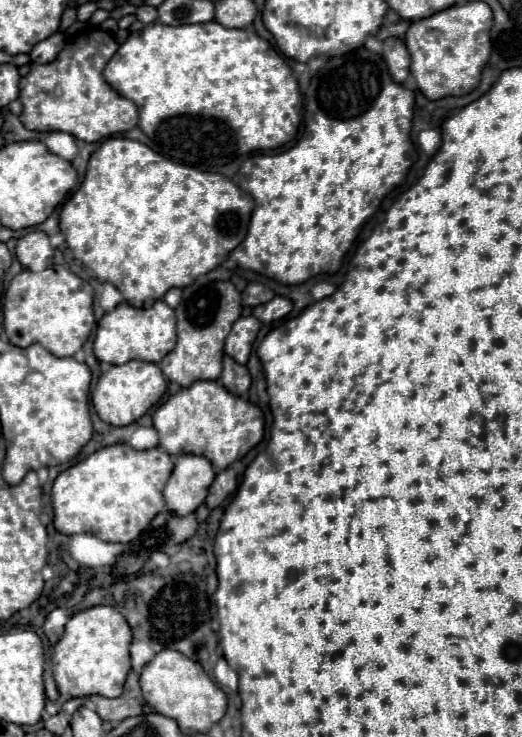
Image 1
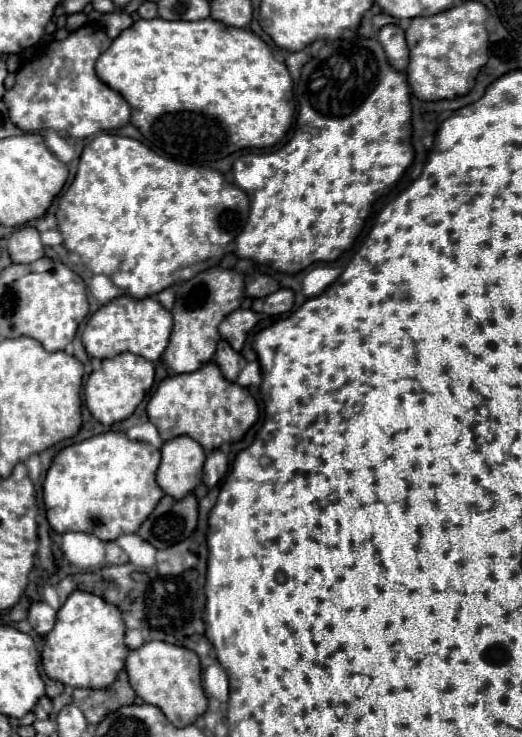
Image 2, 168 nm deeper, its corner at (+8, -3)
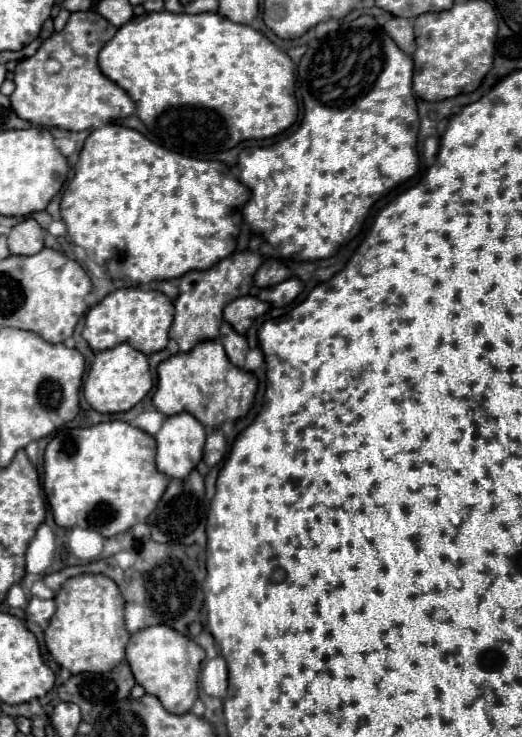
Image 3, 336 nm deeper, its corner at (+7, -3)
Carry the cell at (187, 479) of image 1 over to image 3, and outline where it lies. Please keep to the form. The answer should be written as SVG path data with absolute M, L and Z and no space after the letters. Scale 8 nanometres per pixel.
M179 413L165 419L155 441L157 469L171 479L187 479L203 459L205 429L193 415Z

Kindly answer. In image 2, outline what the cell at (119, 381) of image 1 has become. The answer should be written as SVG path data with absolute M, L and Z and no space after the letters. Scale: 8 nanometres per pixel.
M120 353L116 357L104 359L100 369L92 371L86 385L84 385L84 403L88 411L98 419L102 425L112 425L124 421L134 413L140 401L146 397L146 389L154 385L154 363L146 361L134 353Z

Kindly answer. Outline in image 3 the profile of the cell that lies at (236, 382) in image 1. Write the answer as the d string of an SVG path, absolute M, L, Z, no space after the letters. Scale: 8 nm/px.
M221 323L221 333L219 333L217 341L223 345L229 361L231 361L235 367L243 367L245 355L247 355L247 351L249 351L245 337L239 335L239 333L235 333L229 323Z

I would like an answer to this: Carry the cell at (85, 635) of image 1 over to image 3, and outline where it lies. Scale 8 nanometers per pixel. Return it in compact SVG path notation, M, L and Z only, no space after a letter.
M79 575L71 577L63 583L63 587L55 595L55 615L51 617L49 627L45 629L45 649L53 663L65 667L71 675L79 673L107 673L117 667L125 657L125 645L129 641L129 633L125 629L125 601L117 589L117 585L103 575Z

